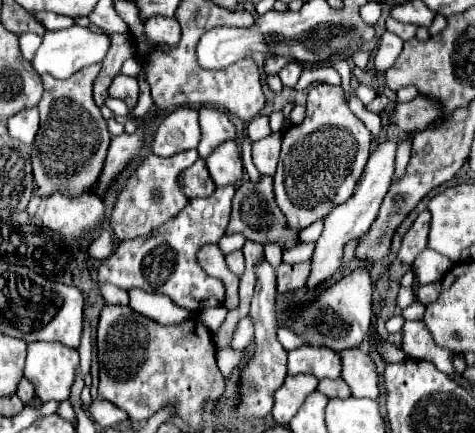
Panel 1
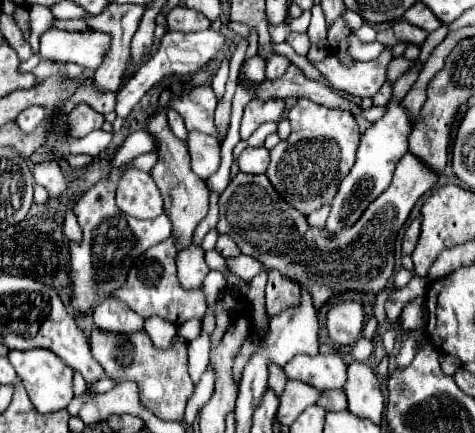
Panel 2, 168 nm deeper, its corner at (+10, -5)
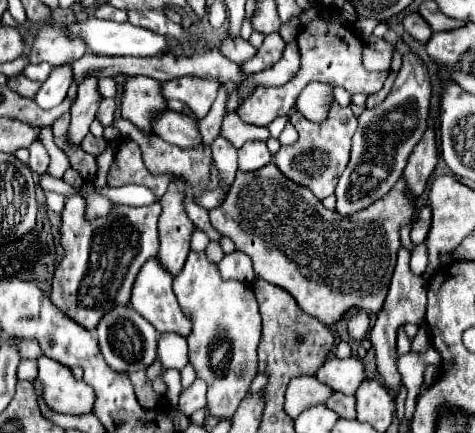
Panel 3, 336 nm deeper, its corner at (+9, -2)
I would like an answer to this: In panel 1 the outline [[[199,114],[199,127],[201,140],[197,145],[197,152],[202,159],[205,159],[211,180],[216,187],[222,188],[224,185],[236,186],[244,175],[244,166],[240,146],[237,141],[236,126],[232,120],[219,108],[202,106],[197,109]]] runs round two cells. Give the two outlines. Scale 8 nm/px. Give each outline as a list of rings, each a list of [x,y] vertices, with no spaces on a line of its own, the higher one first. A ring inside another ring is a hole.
[[[202,106],[197,110],[201,131],[197,152],[202,159],[207,159],[217,145],[224,143],[224,141],[237,139],[236,126],[219,108]]]
[[[237,139],[224,141],[211,151],[205,159],[211,180],[216,187],[224,185],[236,186],[244,175],[240,146]]]

